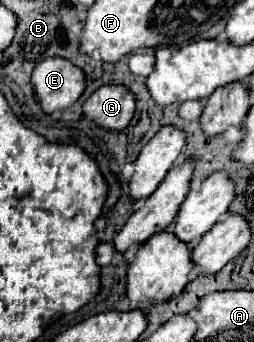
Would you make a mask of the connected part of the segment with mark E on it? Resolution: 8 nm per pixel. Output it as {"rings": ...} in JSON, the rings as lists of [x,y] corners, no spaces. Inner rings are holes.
{"rings":[[[64,58],[42,60],[32,74],[34,94],[46,114],[72,106],[84,92],[84,72]]]}

